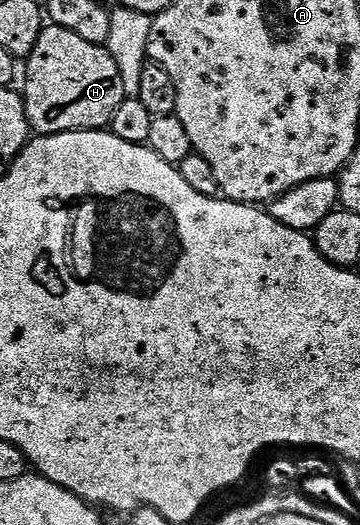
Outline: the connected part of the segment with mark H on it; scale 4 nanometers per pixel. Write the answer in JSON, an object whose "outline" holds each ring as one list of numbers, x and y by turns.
{"outline":[[49,24,42,35,38,35,38,43,34,43,34,51,26,58,26,65,28,70,22,73,22,96,28,124,37,134,74,133,81,129,100,131,111,126,114,111,118,111,125,95,118,63,114,63,105,46,86,43,86,39,74,35,74,31]]}

